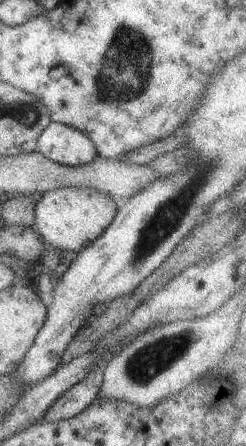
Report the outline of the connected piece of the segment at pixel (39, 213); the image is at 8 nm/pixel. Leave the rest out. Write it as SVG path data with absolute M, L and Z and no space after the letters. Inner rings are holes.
M89 187L56 188L42 193L34 208L36 232L54 251L78 252L102 234L116 215L119 202Z

